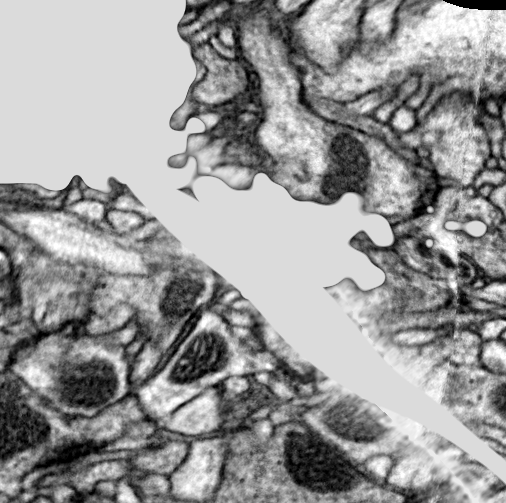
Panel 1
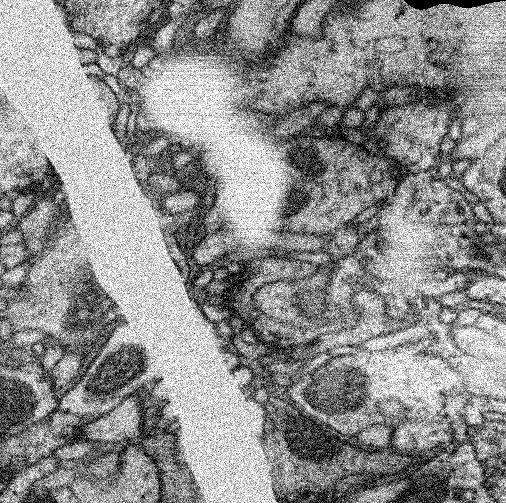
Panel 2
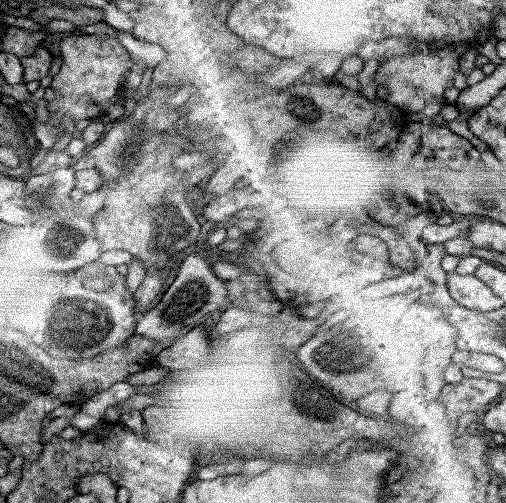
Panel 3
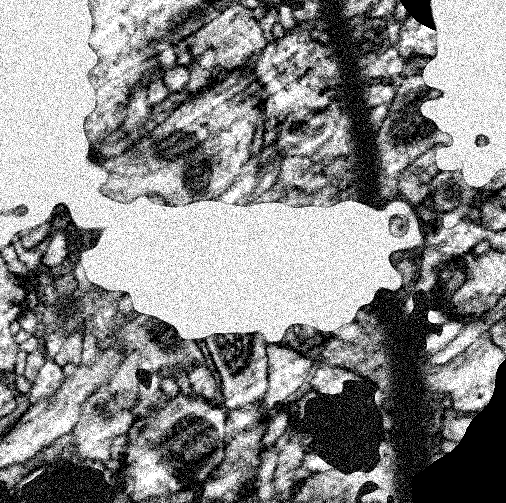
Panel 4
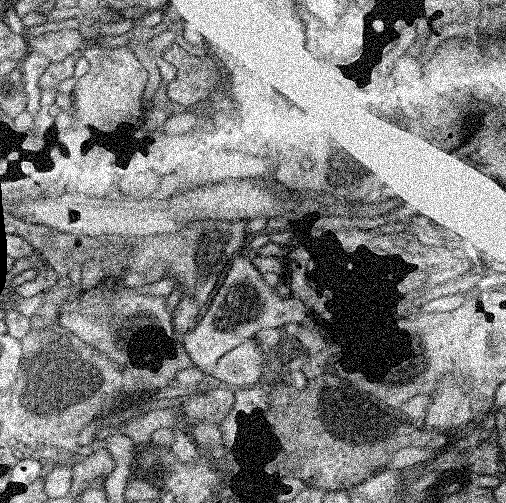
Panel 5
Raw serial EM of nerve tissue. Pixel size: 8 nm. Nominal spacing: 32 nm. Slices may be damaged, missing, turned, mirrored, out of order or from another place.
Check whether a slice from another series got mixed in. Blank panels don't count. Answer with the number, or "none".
none

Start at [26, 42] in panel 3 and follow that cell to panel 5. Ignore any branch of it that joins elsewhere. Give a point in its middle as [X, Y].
[56, 47]

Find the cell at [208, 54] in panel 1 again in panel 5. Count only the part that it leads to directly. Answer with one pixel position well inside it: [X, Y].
[196, 77]

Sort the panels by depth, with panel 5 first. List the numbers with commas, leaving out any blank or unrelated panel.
5, 1, 4, 2, 3

